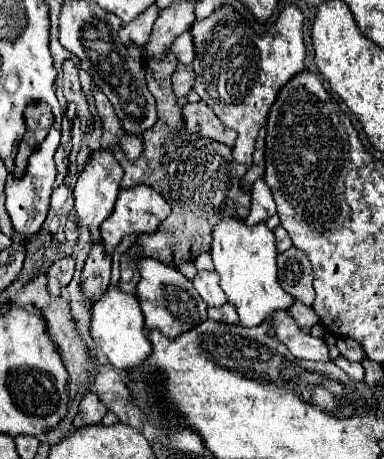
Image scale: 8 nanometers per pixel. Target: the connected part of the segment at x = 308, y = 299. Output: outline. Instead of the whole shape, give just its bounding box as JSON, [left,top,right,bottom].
[277,246,315,306]

